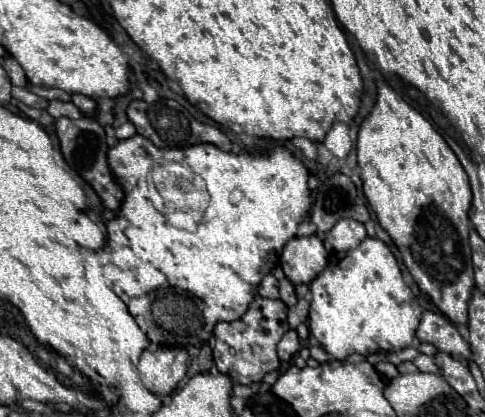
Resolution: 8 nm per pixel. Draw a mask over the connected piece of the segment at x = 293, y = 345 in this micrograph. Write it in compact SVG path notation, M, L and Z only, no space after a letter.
M289 329L277 345L277 353L282 362L288 362L300 347L299 337L295 330Z

